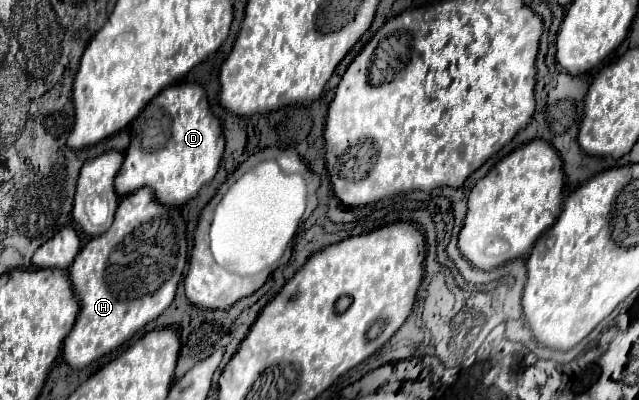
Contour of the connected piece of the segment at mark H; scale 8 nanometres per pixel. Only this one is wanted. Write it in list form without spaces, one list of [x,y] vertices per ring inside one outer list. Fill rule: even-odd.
[[[143,187],[121,199],[115,221],[111,229],[103,235],[93,237],[79,253],[71,265],[71,283],[81,301],[81,311],[71,333],[63,341],[63,357],[73,369],[83,369],[95,359],[115,351],[131,335],[143,329],[149,321],[159,317],[175,299],[177,285],[181,281],[187,261],[187,241],[185,241],[185,223],[179,209],[165,207],[153,199],[153,193]]]

